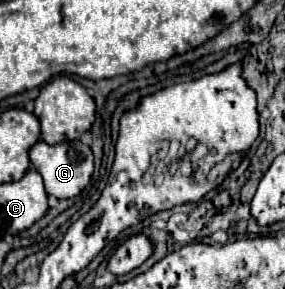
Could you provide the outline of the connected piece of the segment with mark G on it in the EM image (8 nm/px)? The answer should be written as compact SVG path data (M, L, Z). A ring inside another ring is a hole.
M38 140L32 150L30 150L30 162L32 166L42 174L46 192L54 198L74 198L78 196L90 182L94 162L92 162L92 150L82 144L80 140L76 142L64 142L64 144L46 144L44 140Z

